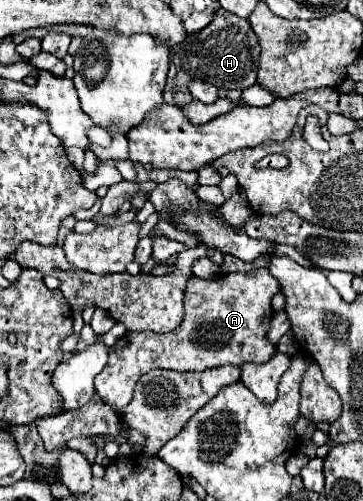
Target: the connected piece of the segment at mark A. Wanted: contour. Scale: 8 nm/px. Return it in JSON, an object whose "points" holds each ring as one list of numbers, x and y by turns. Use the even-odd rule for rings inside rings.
{"points":[[268,268,252,272,220,274,220,278,202,280,192,276,184,296,184,322,170,334,138,334,126,332,108,352,108,364,96,376,96,394,112,406,116,414,122,414,128,406,134,384,142,374,154,368,168,368,180,372,202,372,214,366,240,366,242,362,266,362,276,354,266,338,266,330,272,320,270,300,278,292,278,280]]}

